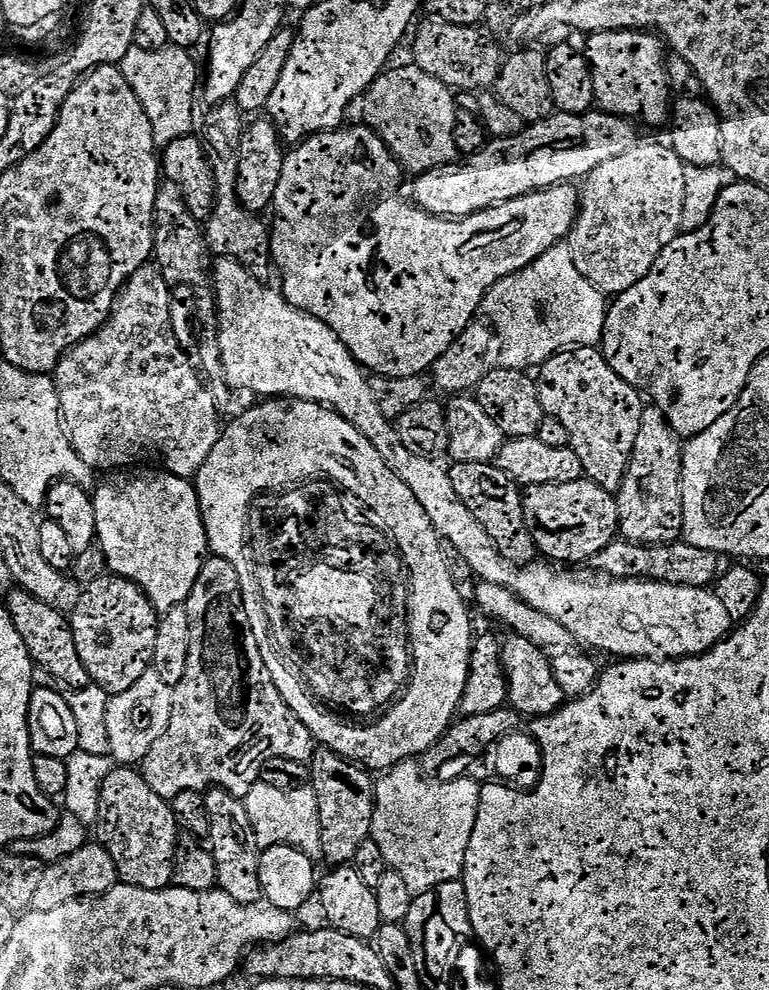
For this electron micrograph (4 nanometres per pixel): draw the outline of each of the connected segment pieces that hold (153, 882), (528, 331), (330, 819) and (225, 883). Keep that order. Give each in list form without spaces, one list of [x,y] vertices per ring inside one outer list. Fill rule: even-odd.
[[[116,766],[112,784],[102,782],[98,821],[99,843],[114,858],[119,879],[142,890],[162,890],[172,883],[172,865],[180,833],[169,801],[158,796],[139,769]]]
[[[566,242],[555,244],[545,254],[540,255],[530,264],[530,266],[523,267],[522,270],[515,271],[514,274],[508,275],[506,278],[499,280],[492,291],[492,313],[498,318],[498,346],[530,346],[530,362],[536,363],[539,367],[544,364],[550,357],[557,353],[570,350],[574,347],[597,347],[603,340],[605,322],[610,315],[608,309],[608,298],[605,293],[598,291],[598,289],[590,283],[590,281],[578,270],[578,266],[574,260],[572,248]]]
[[[317,747],[312,758],[312,787],[317,794],[322,828],[322,858],[331,867],[355,861],[358,850],[371,835],[376,800],[376,780],[368,768],[339,756],[328,747]]]
[[[212,787],[205,793],[205,806],[209,813],[210,834],[208,844],[217,866],[216,883],[230,898],[243,904],[261,903],[260,848],[256,841],[245,801],[234,798],[221,788]]]

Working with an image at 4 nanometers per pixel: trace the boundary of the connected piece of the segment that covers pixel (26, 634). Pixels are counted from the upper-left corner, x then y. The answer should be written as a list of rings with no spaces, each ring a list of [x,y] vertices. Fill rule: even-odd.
[[[14,588],[14,591],[5,597],[4,603],[11,614],[15,628],[26,642],[33,663],[39,669],[44,668],[50,675],[60,680],[61,682],[58,682],[69,691],[84,689],[92,684],[89,672],[78,656],[76,643],[73,640],[72,625],[65,613],[58,612],[21,588]]]

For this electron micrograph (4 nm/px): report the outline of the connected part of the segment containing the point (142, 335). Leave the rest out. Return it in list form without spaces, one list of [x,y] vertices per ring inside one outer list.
[[[152,264],[144,265],[136,271],[132,277],[129,277],[128,283],[117,297],[117,301],[110,314],[110,318],[118,318],[118,322],[110,322],[110,332],[112,332],[112,368],[108,364],[100,365],[96,361],[96,340],[89,338],[82,343],[76,344],[71,350],[60,359],[60,365],[54,370],[54,379],[56,389],[60,394],[60,409],[64,412],[64,427],[68,430],[68,436],[72,439],[72,445],[76,452],[83,457],[89,468],[93,470],[124,470],[137,466],[153,464],[161,469],[173,472],[176,476],[185,478],[195,478],[198,470],[206,459],[210,456],[210,451],[217,445],[218,438],[222,431],[222,423],[218,420],[217,401],[211,394],[205,379],[201,376],[197,365],[184,355],[180,354],[180,348],[175,344],[175,336],[171,334],[172,326],[170,324],[170,285],[165,282],[159,269]]]

